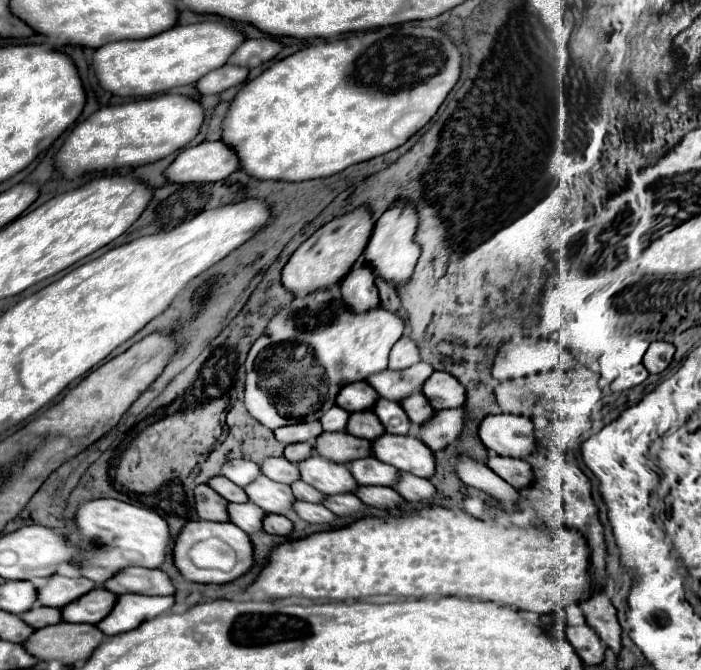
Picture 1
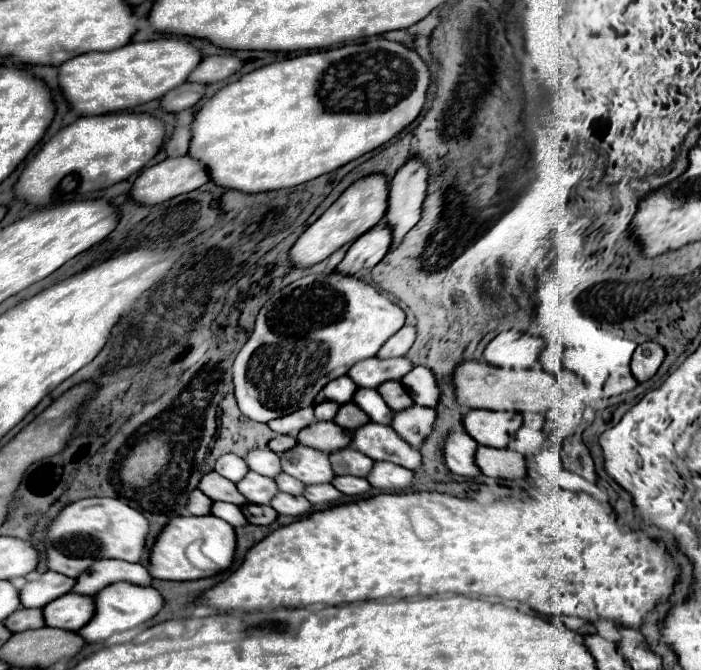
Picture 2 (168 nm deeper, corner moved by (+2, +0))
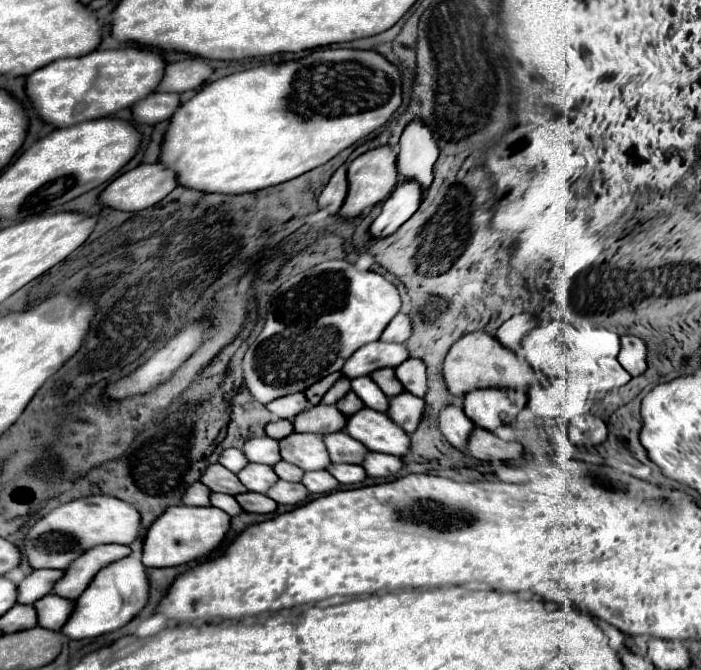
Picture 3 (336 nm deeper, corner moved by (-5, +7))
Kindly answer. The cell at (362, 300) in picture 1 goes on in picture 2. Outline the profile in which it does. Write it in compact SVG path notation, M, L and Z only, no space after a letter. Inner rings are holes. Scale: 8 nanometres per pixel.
M376 225L372 227L372 231L360 235L352 247L348 249L346 257L342 259L342 263L338 265L338 273L346 273L346 275L354 275L362 269L372 269L386 253L388 253L388 245L390 245L388 237L388 225Z

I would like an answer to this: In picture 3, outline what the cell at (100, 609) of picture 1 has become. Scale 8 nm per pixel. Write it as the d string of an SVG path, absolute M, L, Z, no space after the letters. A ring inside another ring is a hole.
M49 594L41 602L35 602L35 608L39 610L39 626L59 632L69 620L69 616L73 614L75 600L69 600L57 594Z

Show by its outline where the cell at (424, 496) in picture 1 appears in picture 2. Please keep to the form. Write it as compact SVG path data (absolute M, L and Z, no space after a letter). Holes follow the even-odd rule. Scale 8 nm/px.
M376 461L372 473L368 473L366 479L372 487L378 487L384 491L408 491L414 479L414 473L390 461Z

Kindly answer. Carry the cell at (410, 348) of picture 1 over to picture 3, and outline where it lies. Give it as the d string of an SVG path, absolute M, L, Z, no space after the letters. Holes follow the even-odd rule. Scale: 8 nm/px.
M397 314L395 320L389 322L387 330L381 334L383 342L401 342L405 344L413 334L413 324L407 314Z

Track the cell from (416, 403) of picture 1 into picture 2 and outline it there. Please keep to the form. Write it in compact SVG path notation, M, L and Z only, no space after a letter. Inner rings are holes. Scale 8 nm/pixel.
M386 381L384 385L380 385L380 389L376 389L382 399L386 401L386 405L392 409L392 411L400 411L400 409L406 409L410 405L414 405L414 401L410 399L410 395L406 393L406 389L400 385L400 381Z

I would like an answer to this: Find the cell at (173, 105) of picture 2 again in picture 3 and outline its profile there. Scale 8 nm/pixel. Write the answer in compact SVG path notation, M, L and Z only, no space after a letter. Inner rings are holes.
M155 92L143 98L143 102L137 102L133 106L133 114L137 122L143 124L157 124L161 120L171 118L171 114L181 106L179 94L173 92Z

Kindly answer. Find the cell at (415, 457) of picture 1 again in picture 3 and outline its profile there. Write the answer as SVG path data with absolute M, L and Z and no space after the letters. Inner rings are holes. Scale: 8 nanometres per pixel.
M363 408L359 414L353 414L347 420L345 432L373 452L405 456L411 446L407 432L395 426L387 414L375 412L371 408Z

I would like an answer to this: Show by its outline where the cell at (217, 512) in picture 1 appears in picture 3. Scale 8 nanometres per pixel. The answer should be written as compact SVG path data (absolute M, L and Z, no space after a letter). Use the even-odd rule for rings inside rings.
M195 482L185 490L183 504L185 506L209 506L209 496L211 496L211 490L205 484Z

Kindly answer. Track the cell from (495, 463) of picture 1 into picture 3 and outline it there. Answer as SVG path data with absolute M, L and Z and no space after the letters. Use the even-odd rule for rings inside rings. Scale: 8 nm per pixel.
M479 428L473 430L467 442L467 450L473 458L485 460L485 462L493 462L493 460L507 462L507 460L517 460L523 456L523 446L519 442L503 442L495 434L487 430L479 430Z

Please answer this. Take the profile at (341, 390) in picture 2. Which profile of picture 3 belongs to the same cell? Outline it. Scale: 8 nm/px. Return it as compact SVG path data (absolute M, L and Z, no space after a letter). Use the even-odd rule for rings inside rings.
M335 372L335 374L329 374L329 376L325 376L323 380L319 380L319 382L315 382L313 386L309 386L307 388L307 392L305 392L305 396L307 396L307 400L311 402L311 404L319 404L321 402L321 398L325 396L325 392L339 380L339 378L343 378L343 374L341 372Z

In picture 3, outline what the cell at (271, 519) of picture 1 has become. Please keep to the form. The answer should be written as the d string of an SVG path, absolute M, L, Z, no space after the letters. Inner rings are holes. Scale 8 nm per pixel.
M245 492L235 496L237 502L245 512L255 512L255 514L271 514L277 508L277 502L271 500L265 494L255 494L255 492Z

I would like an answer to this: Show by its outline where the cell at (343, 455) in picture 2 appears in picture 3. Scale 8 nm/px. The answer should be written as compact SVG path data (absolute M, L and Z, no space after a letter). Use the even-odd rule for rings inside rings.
M347 432L327 434L323 436L323 440L333 464L361 464L367 454L367 448L351 438Z

